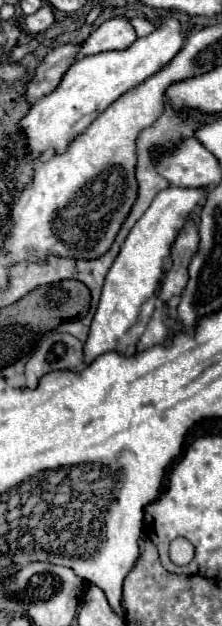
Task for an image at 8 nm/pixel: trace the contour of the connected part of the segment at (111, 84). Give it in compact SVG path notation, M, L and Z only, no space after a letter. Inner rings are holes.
M165 19L153 29L153 33L137 37L137 41L127 49L105 51L77 59L77 63L73 63L63 77L63 83L51 95L33 103L29 113L21 119L23 131L27 131L27 143L31 143L35 157L41 157L47 149L53 149L55 153L65 151L67 143L71 143L79 131L85 131L87 125L115 99L165 67L179 53L183 41L185 37L181 23L177 19Z

